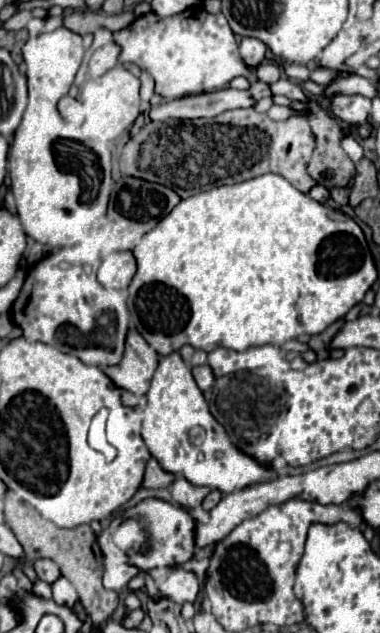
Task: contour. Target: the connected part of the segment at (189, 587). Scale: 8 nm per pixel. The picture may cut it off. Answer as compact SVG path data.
M179 568L179 570L173 570L165 580L159 582L159 590L161 590L163 598L167 598L175 604L195 602L197 590L199 590L199 580L193 572Z

